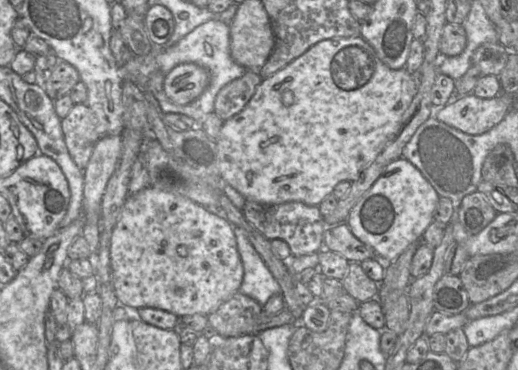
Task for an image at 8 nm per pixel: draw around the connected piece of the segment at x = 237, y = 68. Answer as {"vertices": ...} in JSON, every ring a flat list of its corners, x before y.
{"vertices":[[213,19,199,25,170,47,164,48,163,46,154,46,148,54,134,56,121,69,122,79,134,82,141,90,147,89,148,78,153,72,161,71,163,74,166,74,175,66,182,63,195,63,206,68,211,76,208,87,197,99,186,105,179,105,172,102,165,93,161,94,161,99,156,100,163,113,179,113,187,115,194,119,197,125,200,125,209,113,214,112,215,98,220,89,232,80,243,76,246,71,248,71,231,58,229,23]]}

